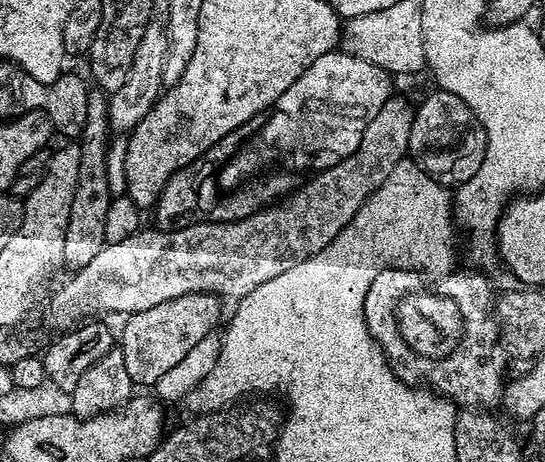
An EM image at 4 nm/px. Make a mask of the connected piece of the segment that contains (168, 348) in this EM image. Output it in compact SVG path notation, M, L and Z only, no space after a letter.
M187 294L166 300L166 304L146 308L146 312L127 315L123 319L124 331L118 334L118 345L126 360L130 380L137 387L155 387L156 382L183 360L194 344L198 344L198 340L217 329L220 305L221 299L215 294Z

